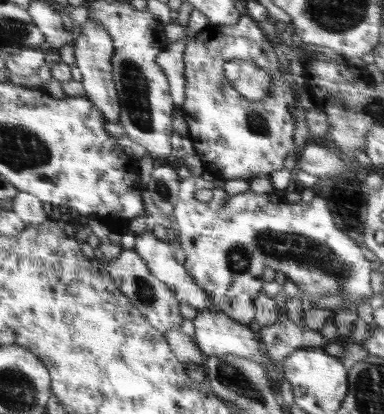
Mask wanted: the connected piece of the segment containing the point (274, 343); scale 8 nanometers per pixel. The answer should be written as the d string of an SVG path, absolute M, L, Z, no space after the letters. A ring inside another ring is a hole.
M288 314L280 315L274 323L262 327L258 335L266 354L279 362L300 347L325 348L330 343L320 331L294 323Z

